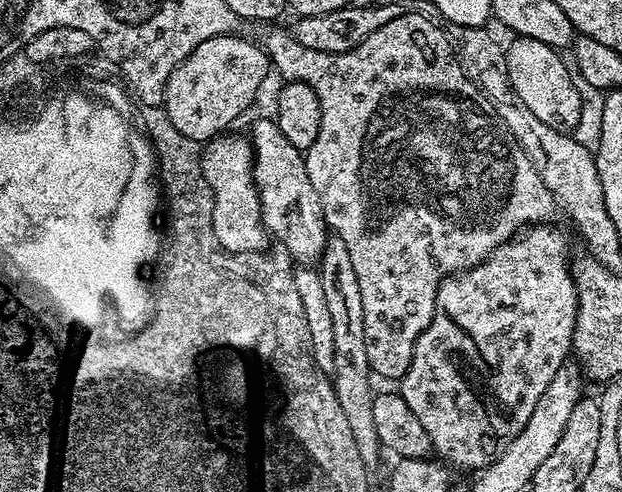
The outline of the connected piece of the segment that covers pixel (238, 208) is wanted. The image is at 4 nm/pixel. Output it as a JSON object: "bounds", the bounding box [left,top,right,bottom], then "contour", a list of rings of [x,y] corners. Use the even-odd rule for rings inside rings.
{"bounds":[199,134,266,252],"contour":[[[221,134],[207,141],[205,150],[199,157],[200,169],[212,191],[212,229],[220,247],[227,252],[258,252],[265,247],[266,229],[260,218],[260,195],[252,183],[252,145],[247,139],[233,134]]]}

